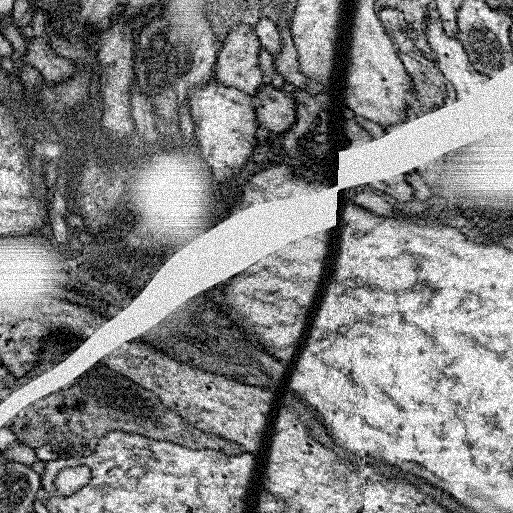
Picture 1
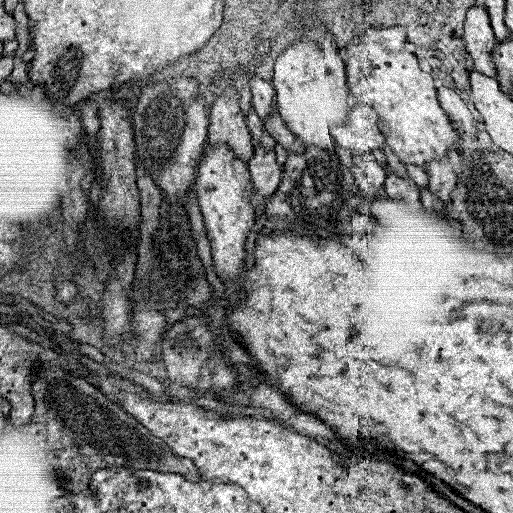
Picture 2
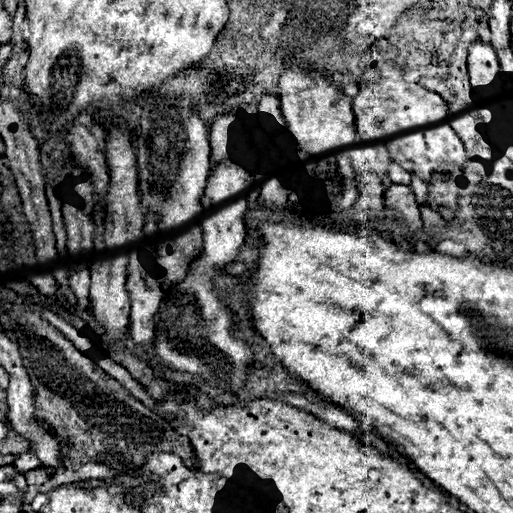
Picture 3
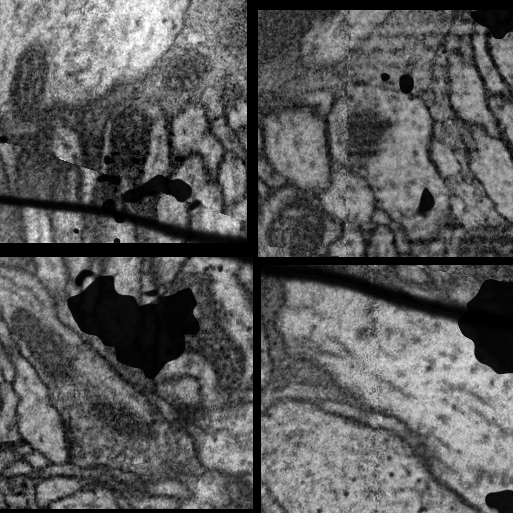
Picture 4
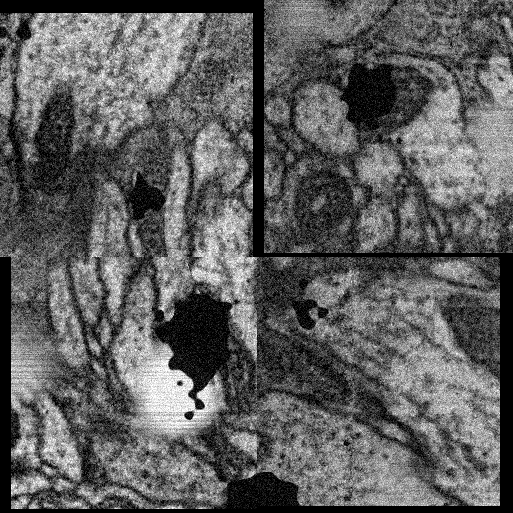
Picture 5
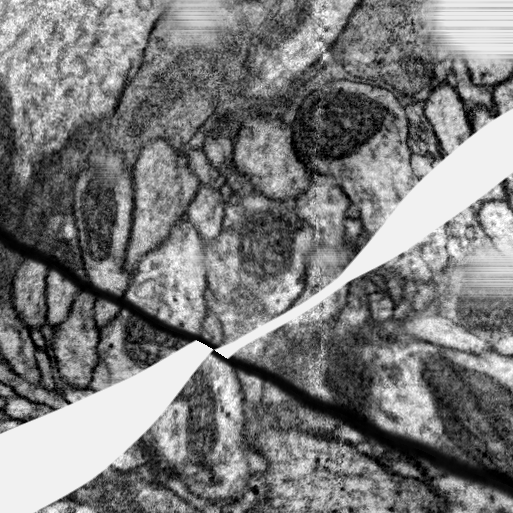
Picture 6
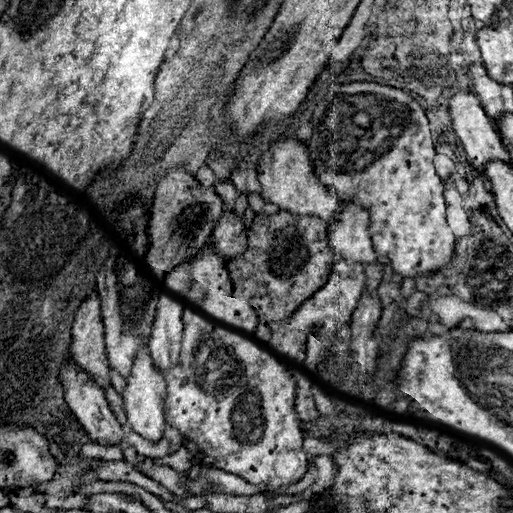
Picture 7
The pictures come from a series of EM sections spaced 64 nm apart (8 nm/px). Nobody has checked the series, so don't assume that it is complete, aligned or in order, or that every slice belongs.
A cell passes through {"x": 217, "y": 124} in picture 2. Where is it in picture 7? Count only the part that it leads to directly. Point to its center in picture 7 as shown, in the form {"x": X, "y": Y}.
{"x": 183, "y": 215}

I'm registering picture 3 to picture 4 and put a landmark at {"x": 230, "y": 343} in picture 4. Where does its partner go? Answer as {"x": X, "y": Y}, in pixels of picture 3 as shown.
{"x": 226, "y": 354}

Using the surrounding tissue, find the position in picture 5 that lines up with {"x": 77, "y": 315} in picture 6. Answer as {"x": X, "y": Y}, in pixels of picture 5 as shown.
{"x": 137, "y": 336}

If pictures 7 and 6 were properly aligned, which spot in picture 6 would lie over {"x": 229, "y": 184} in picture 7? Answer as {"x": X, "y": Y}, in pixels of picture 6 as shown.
{"x": 205, "y": 172}

